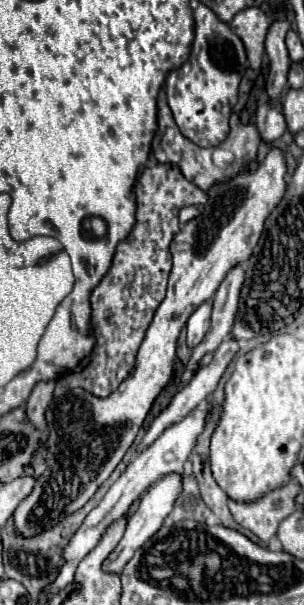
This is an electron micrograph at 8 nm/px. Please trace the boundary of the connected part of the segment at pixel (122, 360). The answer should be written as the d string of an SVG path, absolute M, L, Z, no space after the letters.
M156 164L152 168L144 168L134 188L134 196L138 204L136 226L132 228L130 236L118 244L108 274L92 292L90 328L94 332L96 346L90 354L90 362L74 376L60 380L58 392L64 392L66 388L84 388L98 398L106 398L132 372L136 352L156 308L166 294L168 274L172 268L170 242L174 234L180 232L178 212L184 206L208 202L208 194L188 182L176 164Z

